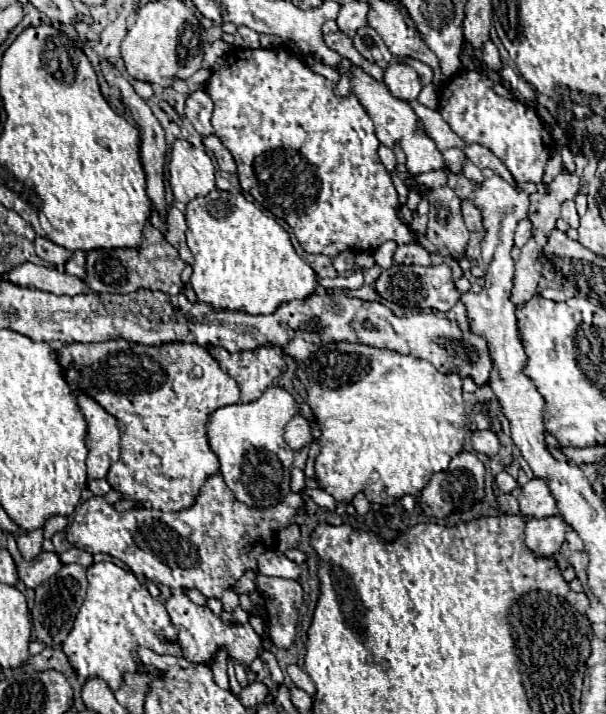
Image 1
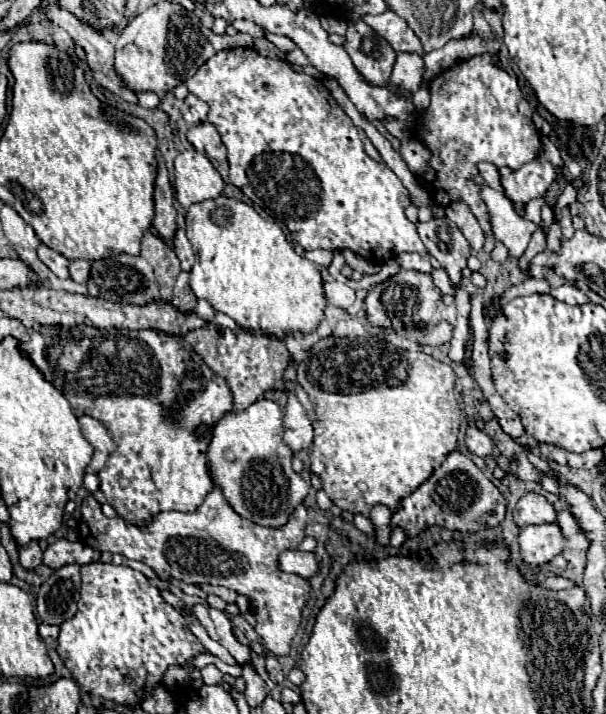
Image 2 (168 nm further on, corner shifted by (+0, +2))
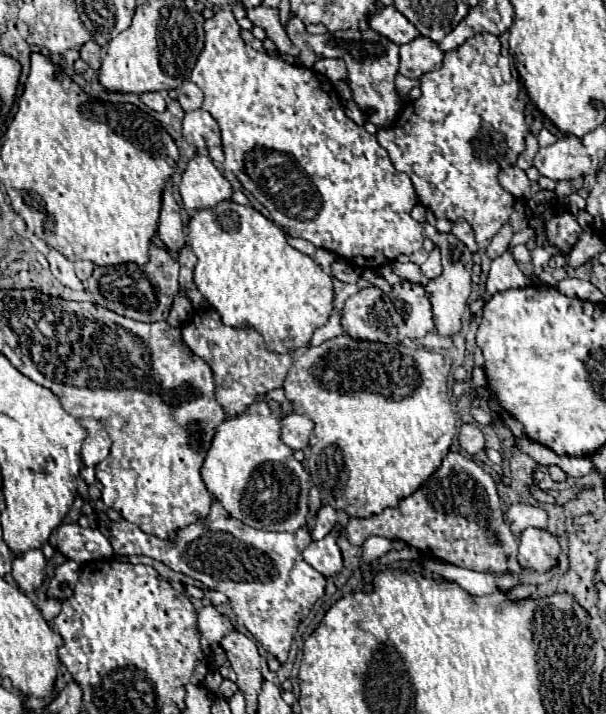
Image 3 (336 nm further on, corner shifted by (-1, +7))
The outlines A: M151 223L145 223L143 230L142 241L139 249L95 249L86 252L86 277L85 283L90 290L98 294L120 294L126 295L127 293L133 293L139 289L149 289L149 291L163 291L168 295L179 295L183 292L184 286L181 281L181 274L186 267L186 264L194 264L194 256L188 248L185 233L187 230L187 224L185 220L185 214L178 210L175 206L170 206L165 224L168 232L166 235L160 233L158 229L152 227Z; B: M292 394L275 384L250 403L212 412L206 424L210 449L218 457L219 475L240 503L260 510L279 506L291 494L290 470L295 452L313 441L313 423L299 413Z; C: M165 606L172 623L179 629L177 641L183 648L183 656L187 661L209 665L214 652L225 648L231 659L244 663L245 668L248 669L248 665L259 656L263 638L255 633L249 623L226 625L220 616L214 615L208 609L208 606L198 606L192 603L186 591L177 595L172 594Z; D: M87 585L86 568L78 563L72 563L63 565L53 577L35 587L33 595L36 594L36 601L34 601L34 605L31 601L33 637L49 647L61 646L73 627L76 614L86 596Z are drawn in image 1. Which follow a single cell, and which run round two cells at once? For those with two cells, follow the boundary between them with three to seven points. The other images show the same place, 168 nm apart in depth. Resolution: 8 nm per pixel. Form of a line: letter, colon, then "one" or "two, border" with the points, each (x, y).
A: two, border (165, 235), (167, 242), (186, 263)
B: two, border (298, 411), (287, 422), (283, 433), (283, 439), (294, 452)
C: one
D: one

